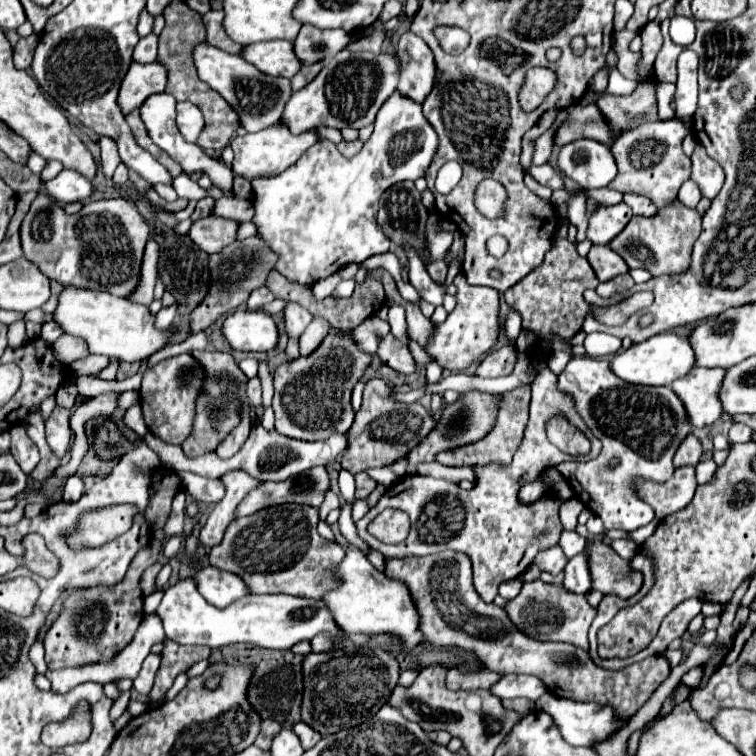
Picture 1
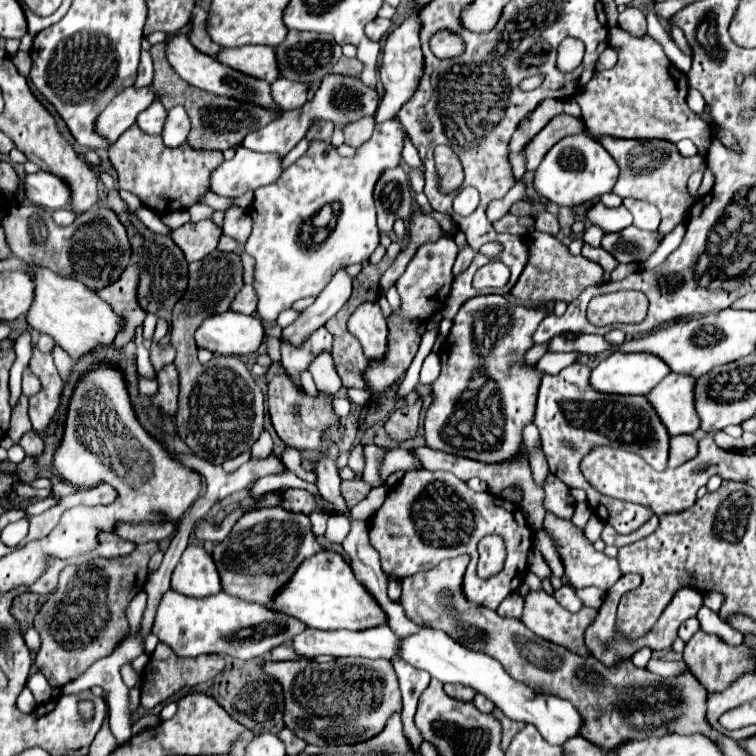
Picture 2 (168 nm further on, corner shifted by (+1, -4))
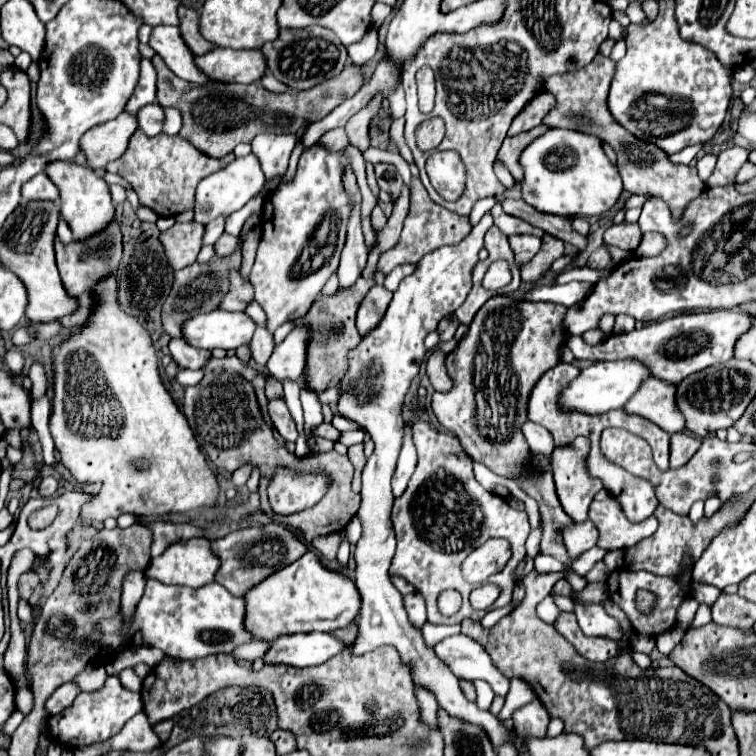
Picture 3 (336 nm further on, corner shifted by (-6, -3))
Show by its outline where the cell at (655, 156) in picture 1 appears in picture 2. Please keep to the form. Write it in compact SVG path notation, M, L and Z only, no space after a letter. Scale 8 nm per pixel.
M604 136L600 140L600 144L610 152L610 156L620 166L620 176L618 176L618 182L612 192L618 194L620 198L630 196L630 198L638 198L638 200L656 204L662 214L662 222L658 228L660 238L670 234L678 224L682 224L686 220L688 210L694 202L692 196L688 194L686 182L694 170L704 170L704 158L700 158L700 156L684 158L676 150L676 146L666 140L624 140L624 138Z

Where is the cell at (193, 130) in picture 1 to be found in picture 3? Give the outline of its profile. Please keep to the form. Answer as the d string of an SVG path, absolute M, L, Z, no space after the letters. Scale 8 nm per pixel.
M165 109L165 127L163 127L163 133L167 135L177 135L183 127L183 117L181 117L181 111L179 109Z

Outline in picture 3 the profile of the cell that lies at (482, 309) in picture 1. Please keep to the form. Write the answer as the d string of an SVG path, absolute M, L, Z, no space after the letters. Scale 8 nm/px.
M509 295L491 297L473 317L467 335L447 355L447 371L453 387L447 393L433 393L431 407L437 421L451 431L465 453L487 465L499 477L509 477L539 503L543 513L541 553L557 557L563 565L573 565L563 543L563 529L575 521L559 505L551 473L537 473L533 453L521 431L527 421L527 401L531 389L545 371L559 363L559 349L567 331L561 327L567 307L559 303L517 301Z

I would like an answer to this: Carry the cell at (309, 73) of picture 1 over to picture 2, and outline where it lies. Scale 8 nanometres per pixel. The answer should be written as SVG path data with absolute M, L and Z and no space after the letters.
M278 78L276 82L272 82L272 98L276 98L282 112L296 110L296 108L304 106L306 96L308 96L306 84L292 82L286 78Z

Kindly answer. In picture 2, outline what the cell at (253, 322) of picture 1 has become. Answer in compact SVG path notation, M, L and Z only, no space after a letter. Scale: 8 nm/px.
M232 310L210 314L194 334L198 348L222 356L252 354L264 340L264 326L258 316L244 316Z

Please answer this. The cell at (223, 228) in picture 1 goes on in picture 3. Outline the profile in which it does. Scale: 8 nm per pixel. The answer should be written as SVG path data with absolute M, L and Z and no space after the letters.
M191 221L191 223L175 223L171 229L163 231L159 239L163 239L163 247L167 249L167 257L173 269L183 269L193 265L201 247L203 247L205 225Z

